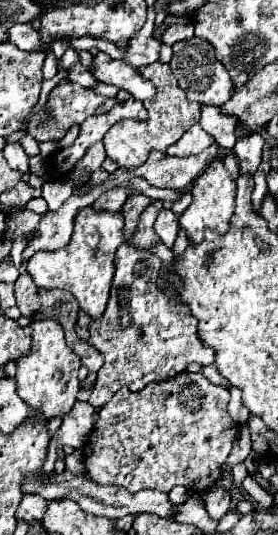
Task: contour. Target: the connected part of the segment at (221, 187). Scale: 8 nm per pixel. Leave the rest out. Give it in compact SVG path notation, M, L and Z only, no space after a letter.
M221 158L213 160L209 164L209 168L205 168L205 172L193 182L191 194L193 194L193 202L189 204L189 208L179 218L181 228L187 232L189 244L199 244L203 240L205 228L229 230L229 220L233 216L233 210L235 210L235 182L229 178L229 172L225 170Z

